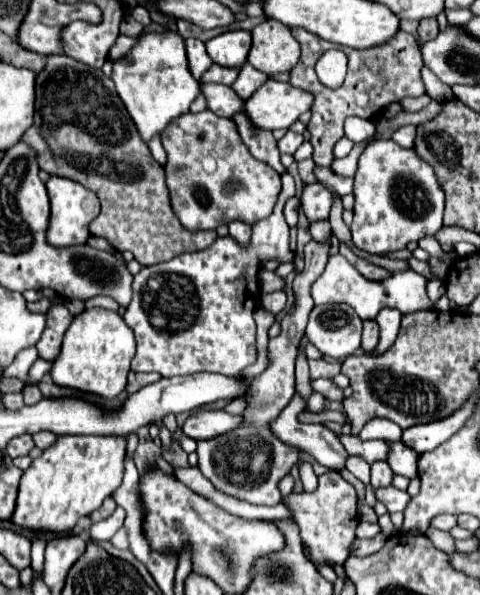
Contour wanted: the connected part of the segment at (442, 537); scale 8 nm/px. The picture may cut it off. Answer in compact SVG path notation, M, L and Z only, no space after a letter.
M430 527L427 530L426 535L437 549L449 554L456 551L455 540L450 536L449 532L444 532Z

